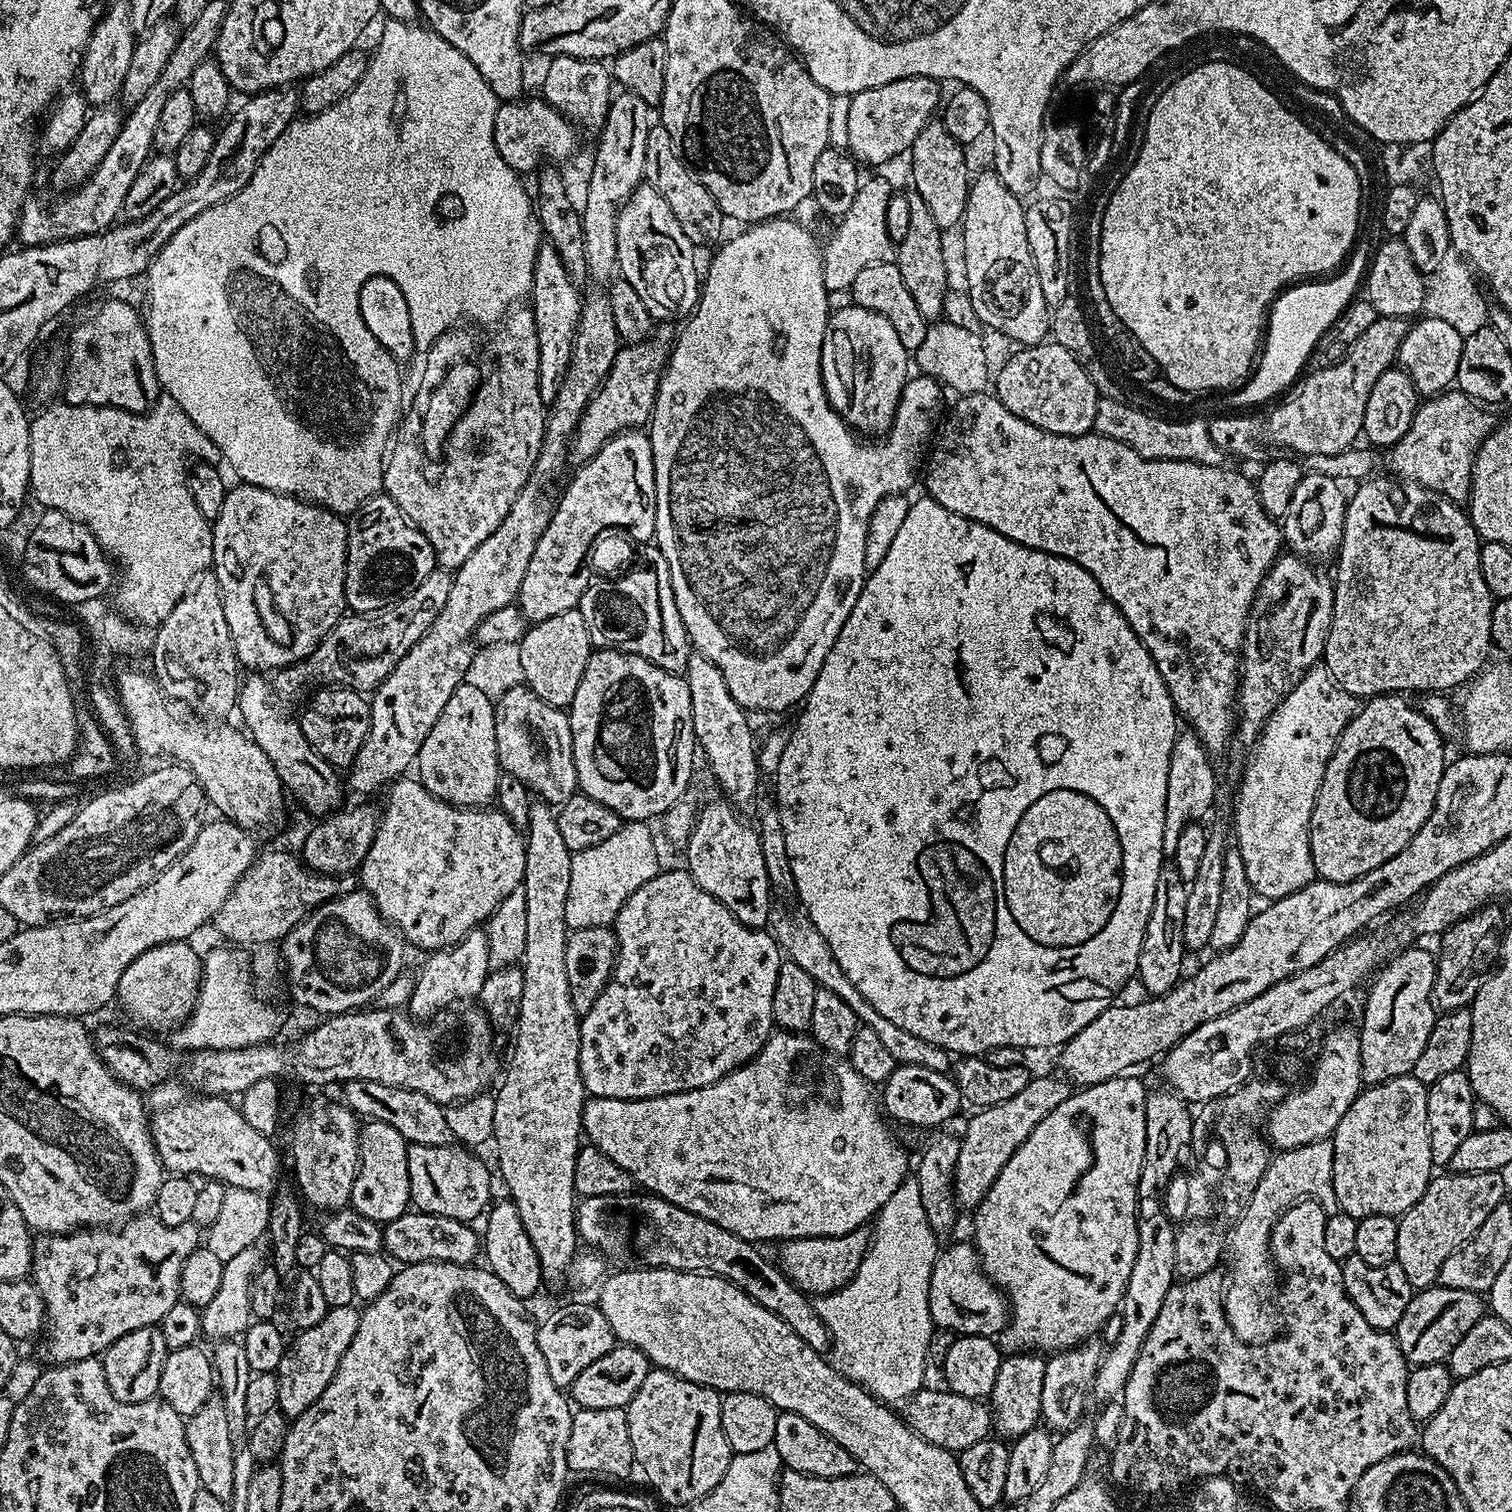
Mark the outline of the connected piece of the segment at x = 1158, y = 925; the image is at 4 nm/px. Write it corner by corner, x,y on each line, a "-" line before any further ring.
1165,866
1158,874
1158,886
1154,894
1154,906
1150,910
1150,918
1146,926
1146,934
1142,938
1142,950
1138,954
1136,976
1140,978
1149,997
1164,996
1171,988
1175,988
1182,979
1180,963
1186,957
1182,926
1186,915
1186,898
1188,884
1173,866

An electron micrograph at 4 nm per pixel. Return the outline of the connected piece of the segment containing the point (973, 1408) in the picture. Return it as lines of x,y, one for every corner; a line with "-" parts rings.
925,1386
910,1394
902,1404
904,1424
910,1426
914,1434
926,1438
926,1442
942,1446
953,1454
964,1452
966,1446
974,1446
974,1442
989,1439
994,1428
991,1407
984,1400
962,1398
962,1394
954,1394
943,1387
940,1388

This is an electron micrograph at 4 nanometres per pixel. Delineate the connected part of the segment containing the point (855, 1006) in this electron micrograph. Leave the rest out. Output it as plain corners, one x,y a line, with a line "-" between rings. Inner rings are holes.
779,912
773,915
770,920
770,930
781,947
781,951
796,965
800,966
802,970
810,974
815,979
817,987
828,990
833,990
834,994
838,995
848,1006
850,1010
867,1028
874,1030
878,1038
881,1039
889,1053
893,1055
897,1065
918,1065
926,1066
930,1070
938,1070
939,1073
946,1074
952,1066
951,1053
945,1051
944,1048
934,1046
933,1043
926,1042
925,1039
917,1035
910,1034
908,1030
902,1030
901,1027
895,1026
894,1022
890,1022
888,1018
879,1014
870,1002
859,993
858,988
850,982
850,978
843,973
838,960
834,958
833,951
830,950
829,943
826,942
822,934
808,920
807,915
788,914
786,912

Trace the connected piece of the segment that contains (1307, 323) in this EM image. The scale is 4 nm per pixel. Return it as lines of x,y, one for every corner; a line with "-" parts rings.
1353,251
1349,255
1346,263
1335,274
1329,275
1327,278
1317,279
1315,282
1300,282
1295,286
1289,287
1282,292
1280,296
1273,301
1273,306
1270,310
1268,321
1266,324
1266,333
1264,336
1264,345
1261,354
1258,358
1258,363
1253,374
1243,383
1236,391
1229,393
1228,404
1229,409
1242,410
1244,406
1258,404
1264,402
1280,392
1284,391
1292,382
1293,384
1301,375
1300,370
1304,364
1311,359
1313,347
1317,344
1318,338
1325,333
1337,320
1338,314
1352,302
1357,295
1356,287
1361,287
1362,281
1366,276
1366,269
1370,263
1369,253

